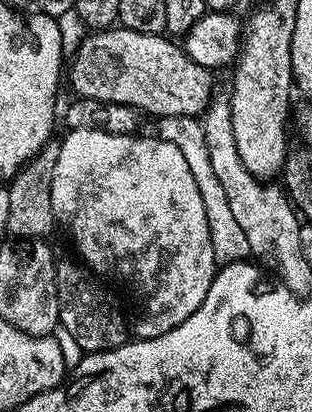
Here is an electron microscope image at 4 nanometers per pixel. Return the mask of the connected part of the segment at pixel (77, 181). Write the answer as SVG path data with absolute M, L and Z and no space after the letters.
M78 129L77 131L68 131L65 136L65 139L59 140L60 152L58 161L54 165L54 185L50 189L57 224L61 228L65 227L72 234L72 239L76 242L77 253L75 252L75 254L82 260L83 266L91 269L100 277L112 274L117 275L120 279L125 279L144 298L144 316L134 323L136 339L153 339L162 337L162 333L170 333L170 329L182 325L182 321L186 321L186 317L190 317L190 313L194 313L200 308L202 301L206 301L206 293L210 293L212 278L216 276L218 270L210 241L210 229L206 225L206 205L202 205L202 193L198 193L198 185L194 182L194 173L190 173L190 165L186 165L186 157L182 157L182 149L178 149L178 145L159 137L143 139L143 134L140 133L111 135L101 131Z

